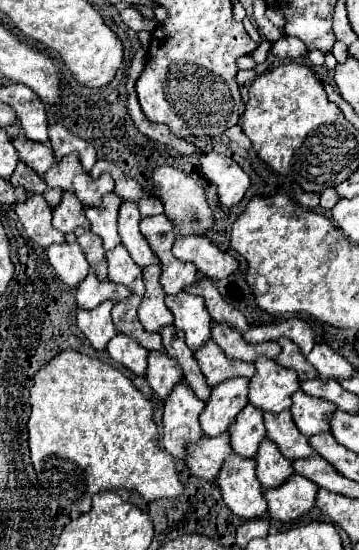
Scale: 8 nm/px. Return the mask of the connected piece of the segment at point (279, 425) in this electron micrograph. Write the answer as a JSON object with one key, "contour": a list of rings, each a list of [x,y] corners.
{"contour":[[[283,410],[279,414],[265,412],[265,428],[267,428],[267,436],[279,446],[285,458],[295,462],[295,460],[317,456],[313,446],[309,446],[307,436],[303,436],[297,430],[289,410]]]}

